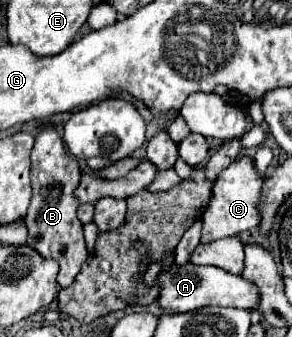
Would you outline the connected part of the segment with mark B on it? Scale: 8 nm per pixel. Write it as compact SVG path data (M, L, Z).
M44 128L36 136L36 144L32 150L32 202L26 212L24 224L28 226L28 246L38 250L44 258L52 258L60 264L58 284L62 288L68 288L76 280L82 264L88 258L82 222L76 218L78 202L72 194L78 182L78 160L66 150L60 134L54 128Z

